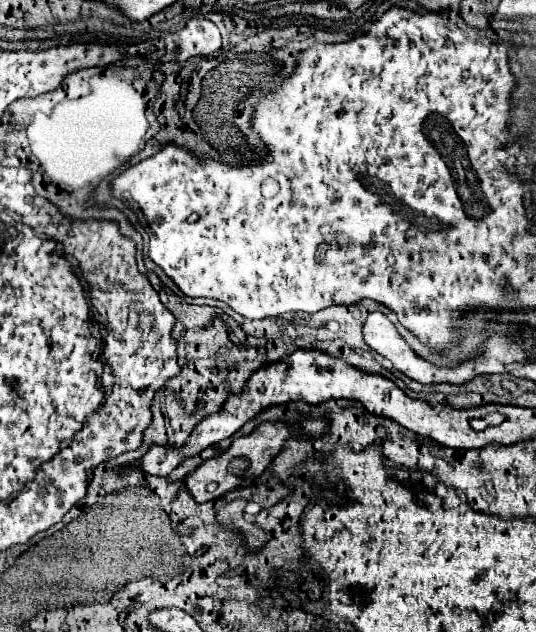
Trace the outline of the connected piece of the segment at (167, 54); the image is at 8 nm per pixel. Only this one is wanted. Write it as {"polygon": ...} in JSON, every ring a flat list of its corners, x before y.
{"polygon":[[206,18,190,20,184,30,164,37,162,60,186,62,192,56,208,56,220,48,220,30]]}

